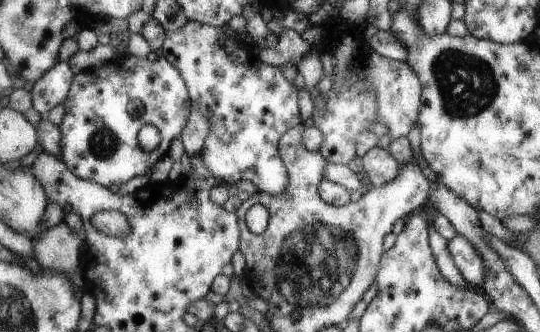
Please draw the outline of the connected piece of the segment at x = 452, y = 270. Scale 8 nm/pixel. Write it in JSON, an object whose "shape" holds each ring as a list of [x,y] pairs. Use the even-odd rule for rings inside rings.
{"shape":[[[433,226],[427,227],[428,231],[428,242],[433,254],[435,263],[437,264],[438,270],[441,275],[459,289],[465,289],[472,287],[461,277],[461,272],[457,271],[457,266],[454,264],[453,258],[447,249],[447,240],[443,239],[434,229]]]}

